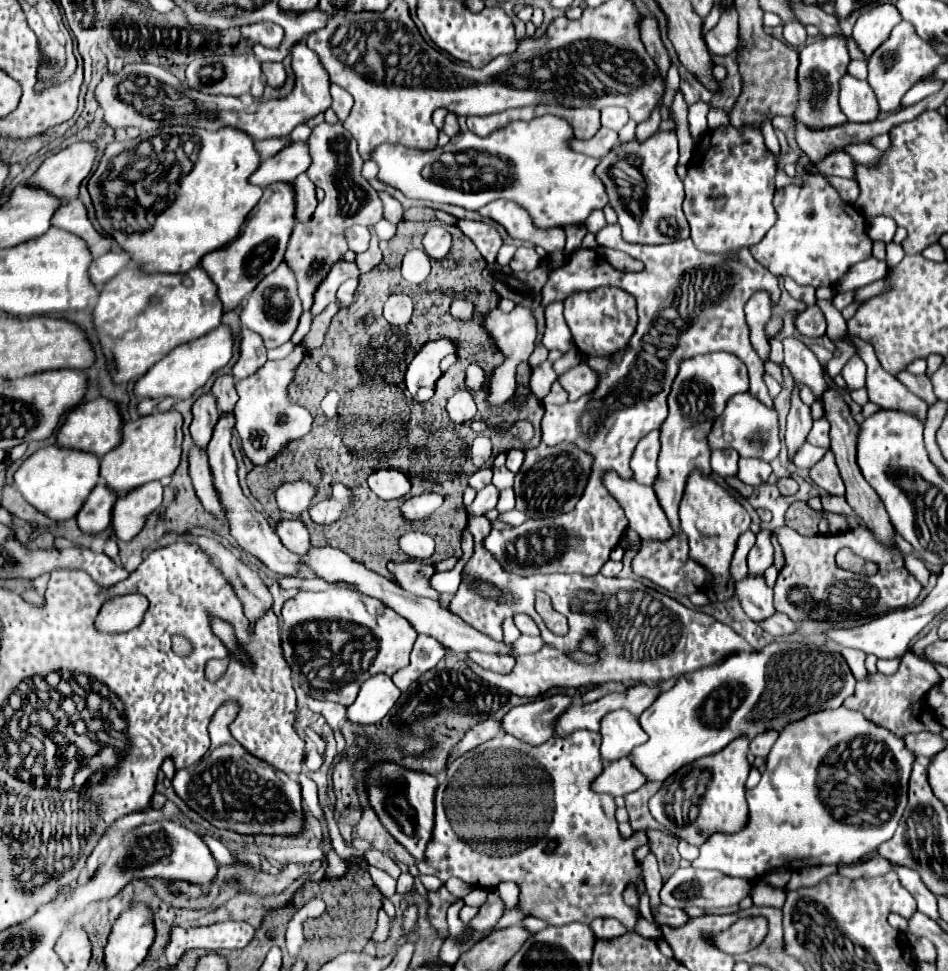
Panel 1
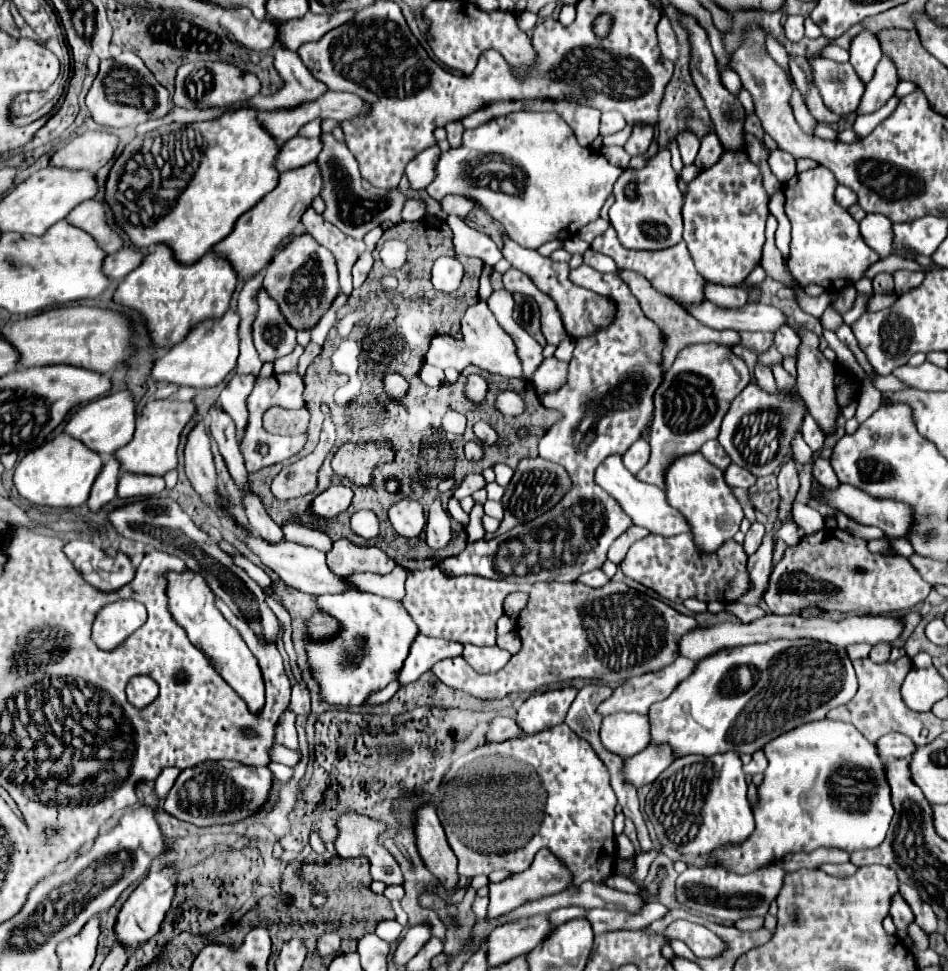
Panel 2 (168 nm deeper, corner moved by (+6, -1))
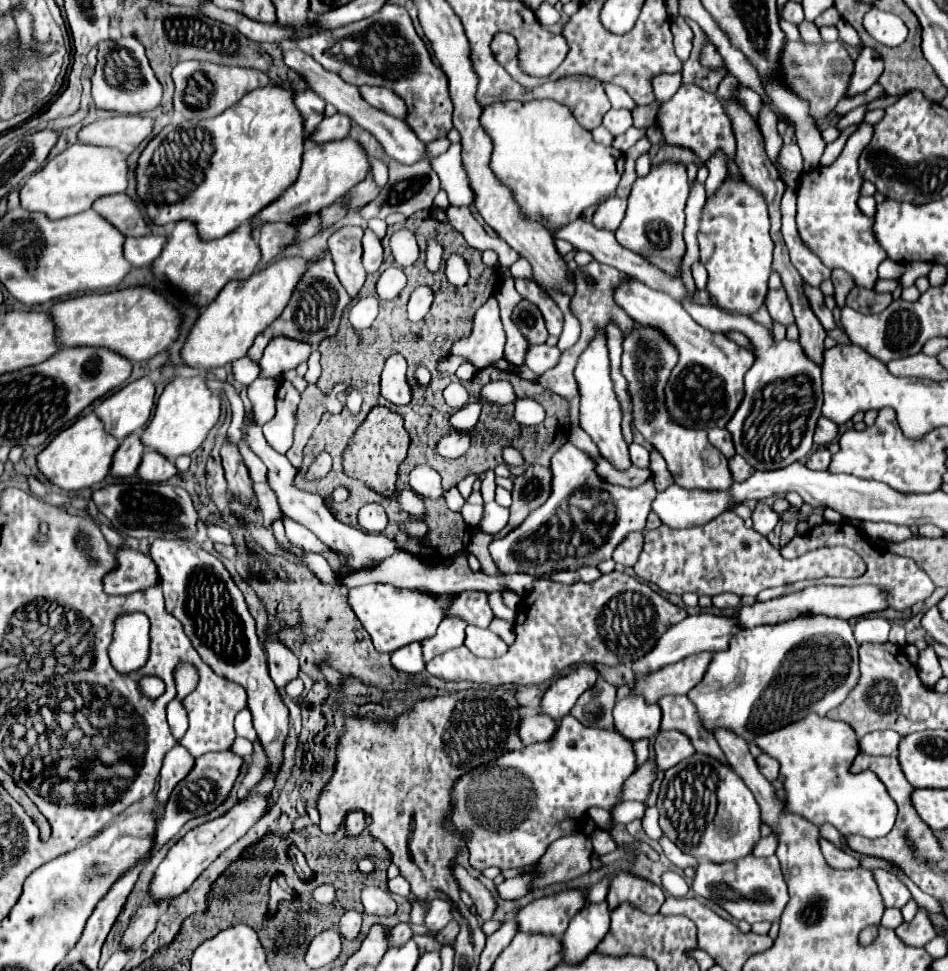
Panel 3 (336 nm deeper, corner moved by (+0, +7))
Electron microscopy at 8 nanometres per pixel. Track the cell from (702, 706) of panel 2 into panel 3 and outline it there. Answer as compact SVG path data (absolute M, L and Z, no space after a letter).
M800 615L798 619L776 625L758 625L740 631L740 635L732 639L728 651L718 651L714 655L704 679L688 693L688 697L698 707L698 713L710 733L716 727L726 727L746 741L752 741L756 735L790 725L808 713L826 715L830 709L838 707L860 677L858 647L860 645L852 635L850 623L836 617Z

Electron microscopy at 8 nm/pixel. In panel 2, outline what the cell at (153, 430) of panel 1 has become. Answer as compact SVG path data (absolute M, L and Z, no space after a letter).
M150 399L140 417L136 419L136 433L134 433L134 439L124 445L122 449L118 449L116 459L122 467L122 471L130 471L130 473L136 473L136 475L166 475L168 471L176 469L176 449L178 449L178 443L180 443L180 433L182 429L186 427L186 423L190 421L194 413L194 405L188 401L188 403L182 403L182 401L176 401L176 399L162 399L162 401L156 401L156 399Z

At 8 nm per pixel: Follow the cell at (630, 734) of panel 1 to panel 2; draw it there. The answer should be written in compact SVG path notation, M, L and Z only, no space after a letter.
M614 713L602 719L602 745L620 757L632 757L648 747L648 717L638 713Z

